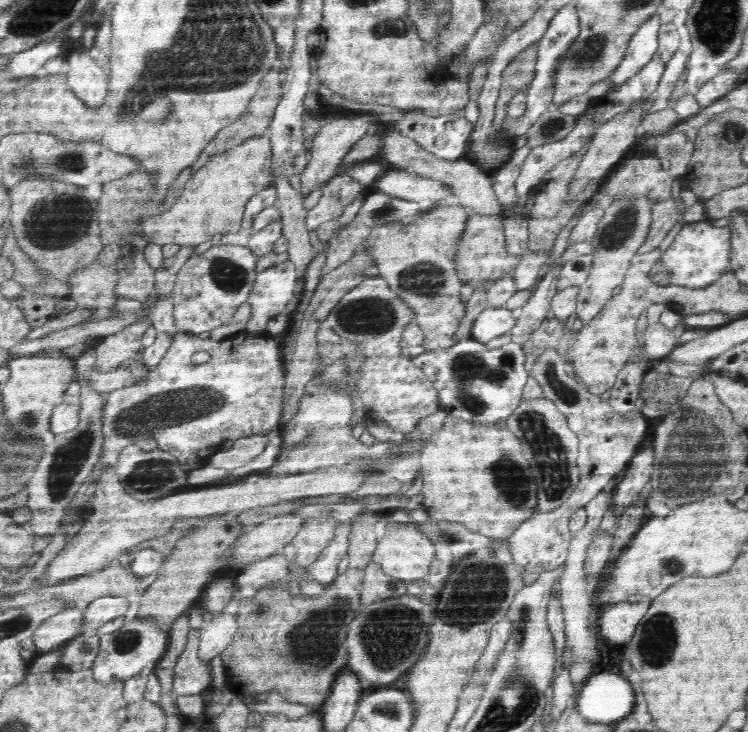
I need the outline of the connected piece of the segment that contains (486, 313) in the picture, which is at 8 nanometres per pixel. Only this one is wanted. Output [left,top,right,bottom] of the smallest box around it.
[471,307,516,343]

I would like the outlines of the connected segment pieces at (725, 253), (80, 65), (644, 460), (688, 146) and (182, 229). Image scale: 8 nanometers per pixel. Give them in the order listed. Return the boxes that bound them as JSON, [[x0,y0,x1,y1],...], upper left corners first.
[[660,220,730,289],[68,54,108,108],[612,444,655,517],[652,131,695,178],[140,135,273,246]]

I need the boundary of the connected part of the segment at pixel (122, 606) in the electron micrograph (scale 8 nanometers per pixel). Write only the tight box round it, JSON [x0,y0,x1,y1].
[80,596,128,634]

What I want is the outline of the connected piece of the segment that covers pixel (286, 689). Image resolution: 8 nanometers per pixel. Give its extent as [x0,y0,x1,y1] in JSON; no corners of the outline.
[219,512,378,712]

